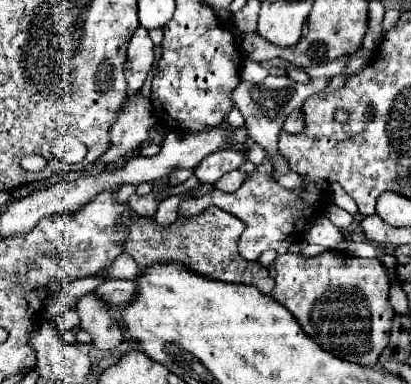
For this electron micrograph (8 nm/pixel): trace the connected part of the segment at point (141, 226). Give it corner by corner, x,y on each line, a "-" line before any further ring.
210,206
206,212
184,220
178,218
170,226
158,226
154,220
148,218
122,218
122,224
128,228
128,240
124,252
128,252
142,268
154,266
154,264
166,264
176,262
186,266
188,270
206,276
210,280
228,282
228,284
252,284
262,294
272,294
274,280
268,276
268,270
260,266
258,262
248,262
238,254
238,238
244,232
244,222
220,208

